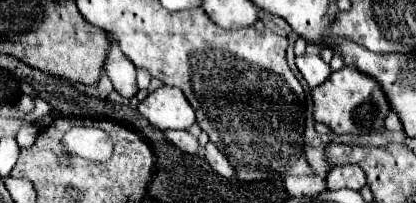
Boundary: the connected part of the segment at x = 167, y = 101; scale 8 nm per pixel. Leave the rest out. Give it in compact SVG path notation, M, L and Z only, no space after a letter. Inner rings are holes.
M161 86L151 92L137 108L159 130L189 130L195 112L183 92L175 86Z

